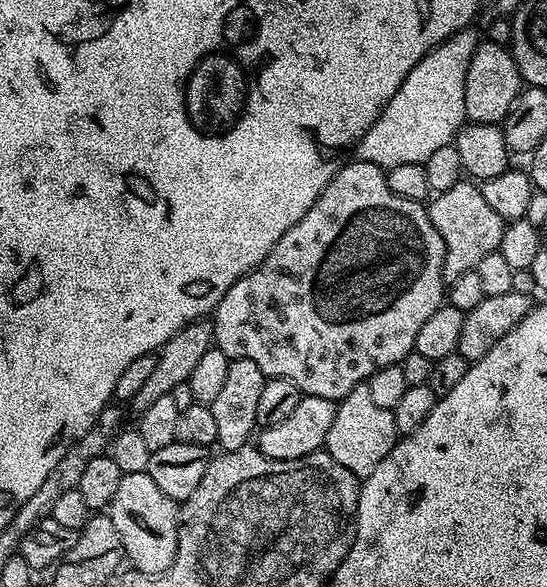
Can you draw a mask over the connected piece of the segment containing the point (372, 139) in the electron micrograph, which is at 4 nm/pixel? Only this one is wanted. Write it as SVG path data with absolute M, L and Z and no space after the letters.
M462 32L423 56L403 80L399 92L391 96L375 124L371 124L369 131L356 143L356 157L382 168L395 164L424 164L433 152L450 145L466 121L465 78L478 45L478 39L473 39L469 32Z

